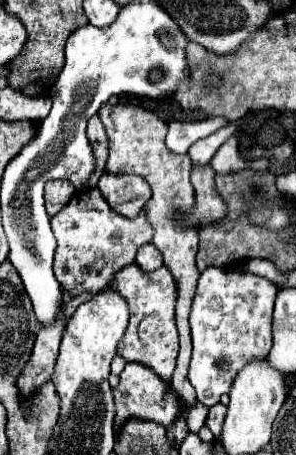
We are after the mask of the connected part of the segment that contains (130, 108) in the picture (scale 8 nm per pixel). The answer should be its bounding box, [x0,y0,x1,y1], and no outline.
[98,105,200,405]

